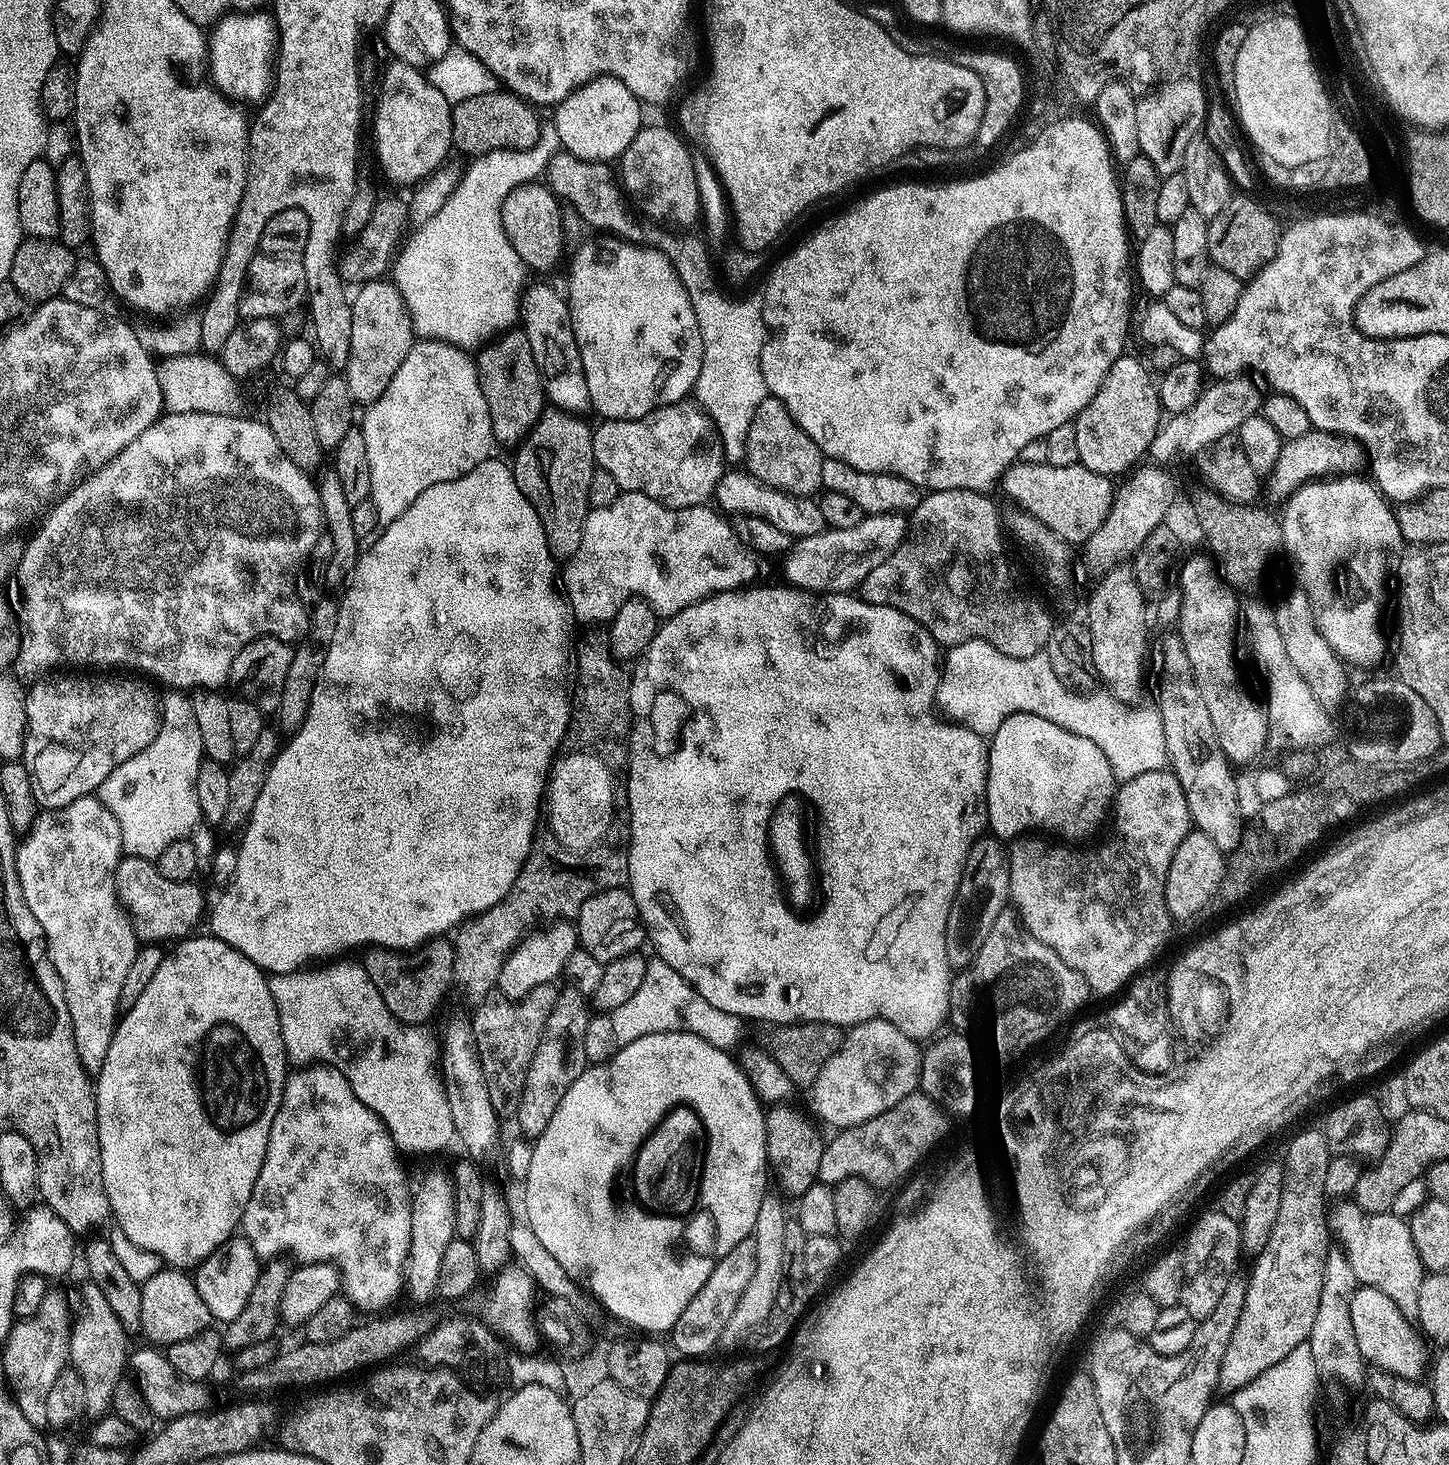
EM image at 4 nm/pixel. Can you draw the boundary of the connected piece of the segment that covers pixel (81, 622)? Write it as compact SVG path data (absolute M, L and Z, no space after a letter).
M197 412L172 414L168 420L168 432L163 428L163 423L157 422L151 428L145 430L138 438L134 438L132 442L108 464L103 464L100 468L95 469L88 477L77 486L73 492L68 492L56 505L52 508L52 513L44 520L44 525L37 530L32 536L32 541L29 539L24 545L24 553L16 568L15 579L20 579L20 592L24 595L24 612L22 610L22 624L26 629L26 634L20 638L20 653L16 655L15 671L21 677L32 676L31 678L39 677L41 674L47 673L49 670L56 670L59 664L89 664L89 669L100 670L96 668L124 668L120 670L132 670L128 668L137 668L137 673L143 674L145 677L151 678L153 681L161 680L164 684L169 684L167 687L172 690L192 690L197 686L203 686L208 690L216 690L221 686L229 683L228 675L232 669L234 658L238 658L238 654L247 644L251 644L254 638L261 636L275 636L285 642L296 642L307 633L310 623L310 612L300 601L300 596L296 593L296 571L300 568L300 563L311 554L316 548L316 543L320 540L320 532L325 531L323 508L320 505L320 490L313 482L313 477L307 472L299 469L290 459L286 458L286 454L282 452L282 447L278 446L278 441L274 438L274 434L270 430L270 426L265 424L263 419L247 420L241 414L222 415L206 413L200 415Z

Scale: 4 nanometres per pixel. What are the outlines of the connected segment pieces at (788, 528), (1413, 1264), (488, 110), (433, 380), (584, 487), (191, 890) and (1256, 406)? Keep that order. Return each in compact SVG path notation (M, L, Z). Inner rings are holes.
M744 470L725 471L716 487L714 500L725 513L732 512L731 514L736 516L757 516L770 522L770 526L778 526L782 534L790 534L793 538L813 536L825 531L826 528L819 503L812 496L791 496L788 492L779 492L777 488L767 488Z
M1340 1202L1330 1212L1330 1228L1340 1241L1345 1258L1354 1270L1358 1285L1374 1290L1382 1290L1386 1298L1400 1310L1404 1316L1415 1317L1418 1310L1418 1290L1422 1290L1422 1282L1426 1275L1424 1264L1418 1258L1418 1250L1414 1250L1414 1238L1408 1229L1408 1220L1403 1216L1395 1216L1391 1211L1364 1212L1355 1202Z
M507 90L478 94L452 104L452 142L457 149L472 152L473 157L483 156L499 148L532 148L540 138L542 123L536 119L537 109L513 96Z
M421 339L413 343L406 362L398 366L398 374L386 386L382 398L367 405L365 412L368 413L362 431L366 438L366 458L370 458L370 499L381 525L394 522L422 490L430 490L438 482L450 482L493 455L490 410L486 406L486 394L482 394L476 361L465 349L441 340Z
M548 410L533 426L531 432L524 437L515 452L516 461L511 461L510 467L518 482L518 490L522 490L522 494L526 494L530 506L534 506L534 510L542 522L542 530L546 534L546 542L550 546L553 557L560 562L567 561L568 557L574 555L578 550L578 542L582 542L584 520L590 511L588 502L590 478L593 468L596 467L596 459L592 453L592 428L579 415Z
M125 855L116 867L114 881L116 899L128 913L136 939L141 945L160 944L164 940L175 941L177 938L187 937L193 931L191 928L199 922L200 915L203 912L205 915L204 896L196 882L171 880L169 876L160 873L153 861L144 860L141 856Z
M1228 374L1207 385L1201 392L1198 402L1190 410L1169 415L1156 431L1156 437L1150 449L1151 457L1158 462L1172 460L1179 452L1203 453L1226 432L1223 424L1231 424L1233 429L1242 426L1246 418L1257 415L1262 408L1262 391L1248 374Z

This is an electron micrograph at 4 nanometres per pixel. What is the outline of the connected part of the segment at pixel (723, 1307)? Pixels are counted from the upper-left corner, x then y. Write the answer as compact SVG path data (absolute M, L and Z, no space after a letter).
M752 1239L738 1242L730 1254L726 1254L710 1270L710 1278L706 1278L706 1283L702 1285L702 1290L690 1298L686 1305L686 1310L682 1310L678 1322L674 1322L670 1339L671 1347L680 1351L679 1355L684 1358L704 1358L707 1352L717 1347L723 1327L734 1314L738 1302L742 1298L742 1290L746 1290L746 1282L754 1275L754 1262L756 1261L756 1251Z

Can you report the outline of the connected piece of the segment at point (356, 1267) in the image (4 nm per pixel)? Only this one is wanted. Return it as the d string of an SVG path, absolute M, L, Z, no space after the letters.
M319 1062L313 1063L311 1066L300 1066L295 1069L289 1075L288 1079L284 1082L284 1093L282 1094L282 1102L275 1105L274 1112L276 1117L270 1120L270 1127L268 1130L268 1149L264 1155L264 1161L262 1162L262 1170L258 1174L258 1178L254 1182L254 1190L250 1194L250 1202L246 1202L246 1210L244 1211L244 1217L240 1220L240 1228L242 1229L242 1235L245 1240L250 1242L250 1246L256 1252L257 1256L260 1257L261 1261L269 1262L275 1261L277 1258L288 1258L286 1256L293 1256L296 1259L297 1265L306 1264L332 1264L333 1267L340 1272L340 1286L343 1295L348 1297L348 1301L356 1307L361 1313L372 1312L368 1314L380 1314L385 1311L383 1310L387 1304L392 1304L400 1296L400 1291L403 1293L406 1288L406 1269L408 1266L408 1251L410 1250L410 1214L412 1213L412 1197L414 1195L413 1185L408 1185L408 1176L404 1173L404 1164L401 1153L398 1151L396 1144L392 1141L392 1135L388 1132L388 1127L380 1121L379 1118L374 1114L374 1110L370 1110L367 1106L361 1102L354 1094L354 1090L350 1086L350 1082L346 1077L340 1073L340 1069L335 1066L329 1066Z

